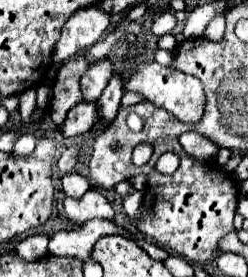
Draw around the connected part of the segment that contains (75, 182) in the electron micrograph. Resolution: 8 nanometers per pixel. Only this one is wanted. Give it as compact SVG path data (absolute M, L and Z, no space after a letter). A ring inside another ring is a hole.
M70 172L62 178L62 188L66 192L66 196L70 198L82 198L88 190L90 190L90 184L86 178L82 178L80 174L76 172Z

